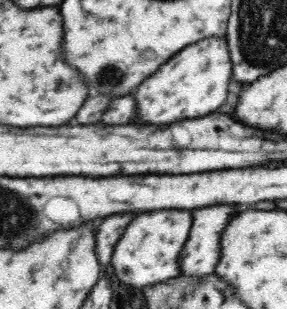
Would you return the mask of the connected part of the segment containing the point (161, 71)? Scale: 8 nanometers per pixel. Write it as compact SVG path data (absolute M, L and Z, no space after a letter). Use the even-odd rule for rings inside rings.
M212 38L200 40L198 44L192 44L177 52L168 62L165 62L156 72L150 76L136 90L134 90L134 103L136 112L130 120L134 120L140 126L158 126L158 124L172 124L186 118L200 118L210 112L216 112L224 102L229 90L229 80L233 76L233 64L230 51L225 40Z

